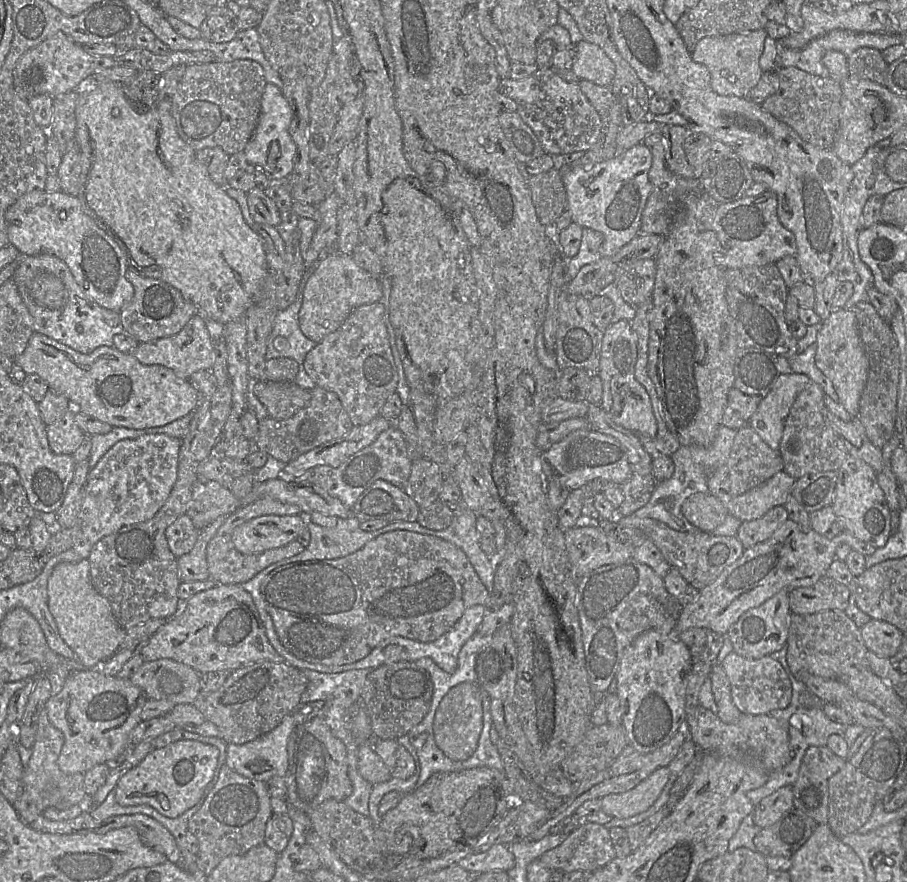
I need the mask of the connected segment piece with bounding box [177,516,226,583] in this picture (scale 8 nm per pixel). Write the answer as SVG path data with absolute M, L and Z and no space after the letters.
M220 516L202 529L191 551L177 559L181 583L204 581L210 578L206 559L206 547L225 519L226 516Z

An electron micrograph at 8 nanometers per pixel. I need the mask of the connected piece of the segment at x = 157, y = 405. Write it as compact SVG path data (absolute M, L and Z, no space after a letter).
M39 332L33 333L33 335L31 336L28 342L26 349L21 355L19 355L14 359L14 363L20 366L27 374L37 374L42 379L44 379L48 383L49 389L51 389L52 391L58 394L63 395L69 400L69 408L72 408L70 407L70 403L71 403L71 405L76 406L78 411L80 411L81 413L92 416L102 422L110 424L113 427L124 427L124 428L143 430L143 429L149 429L153 427L165 426L175 420L178 420L190 414L192 411L196 409L196 407L198 406L198 404L202 399L200 393L191 385L189 379L183 379L176 376L174 371L171 370L170 368L167 368L159 364L144 365L140 363L131 353L121 352L114 347L100 346L96 348L92 353L83 354Z

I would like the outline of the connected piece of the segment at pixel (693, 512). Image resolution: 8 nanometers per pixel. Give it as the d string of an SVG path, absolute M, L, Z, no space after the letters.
M695 493L681 506L683 516L701 532L711 533L721 525L728 514L719 499L707 493Z

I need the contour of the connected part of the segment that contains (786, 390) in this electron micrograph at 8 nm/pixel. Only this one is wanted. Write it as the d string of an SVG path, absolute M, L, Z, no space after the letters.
M801 373L780 375L750 417L748 426L774 451L779 452L784 423L792 404L810 382L811 379Z

